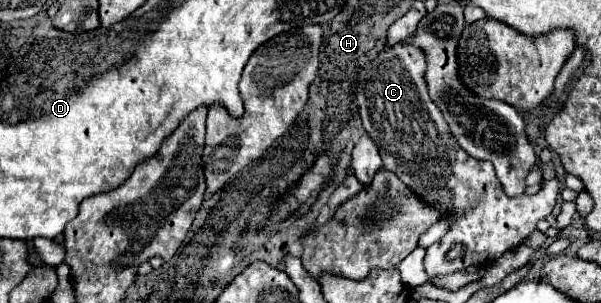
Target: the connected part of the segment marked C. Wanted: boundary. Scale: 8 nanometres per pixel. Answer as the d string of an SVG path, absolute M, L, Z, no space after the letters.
M397 44L387 46L377 54L373 62L369 62L357 80L357 104L359 114L365 132L371 136L371 140L379 146L379 154L383 158L383 168L395 172L413 192L419 196L425 196L425 202L439 206L441 204L441 186L449 187L451 202L449 202L450 214L454 214L454 206L458 206L457 220L453 228L447 232L447 236L441 238L439 244L431 244L425 254L425 272L429 278L449 274L455 270L461 270L469 264L489 264L495 258L499 258L503 252L519 246L531 232L537 230L537 222L547 218L553 212L553 206L561 192L561 178L555 176L551 180L543 180L543 188L535 196L517 196L509 198L497 180L493 164L485 160L477 160L467 156L451 136L441 112L433 104L433 100L427 94L427 84L423 80L425 72L425 58L419 48Z

